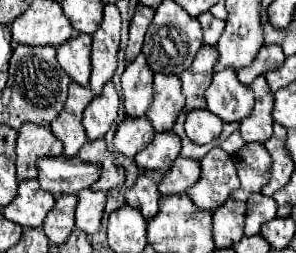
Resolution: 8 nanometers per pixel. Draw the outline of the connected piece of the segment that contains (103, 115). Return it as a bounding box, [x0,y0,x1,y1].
[83,83,119,139]

